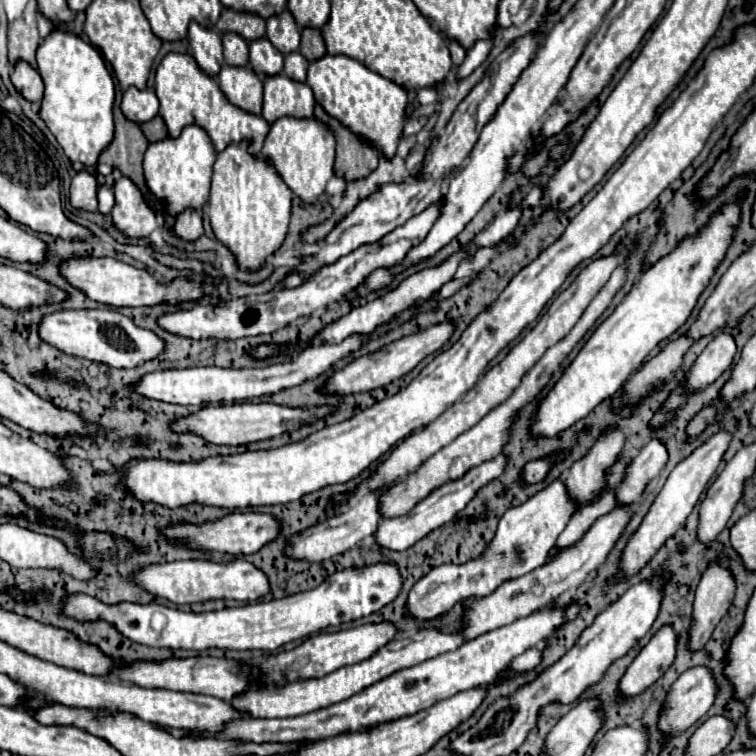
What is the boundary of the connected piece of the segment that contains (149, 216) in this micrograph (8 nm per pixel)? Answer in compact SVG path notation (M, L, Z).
M122 176L114 184L114 194L116 204L112 208L112 220L122 232L132 238L146 238L160 226L156 210L130 178Z

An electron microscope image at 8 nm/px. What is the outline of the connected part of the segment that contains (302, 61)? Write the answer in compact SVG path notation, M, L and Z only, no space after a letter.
M296 50L284 56L284 74L292 76L294 80L306 80L306 68L308 68L308 60Z

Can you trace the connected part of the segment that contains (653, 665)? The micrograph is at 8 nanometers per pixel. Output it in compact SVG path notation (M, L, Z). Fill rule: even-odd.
M670 624L662 626L652 640L642 648L636 660L628 666L624 678L620 680L620 690L626 696L636 696L652 686L676 660L678 634Z

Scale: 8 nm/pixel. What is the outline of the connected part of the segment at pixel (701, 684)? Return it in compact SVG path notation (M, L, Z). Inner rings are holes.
M696 666L686 670L666 698L666 708L660 716L660 730L680 734L708 712L718 694L718 684L710 668Z

